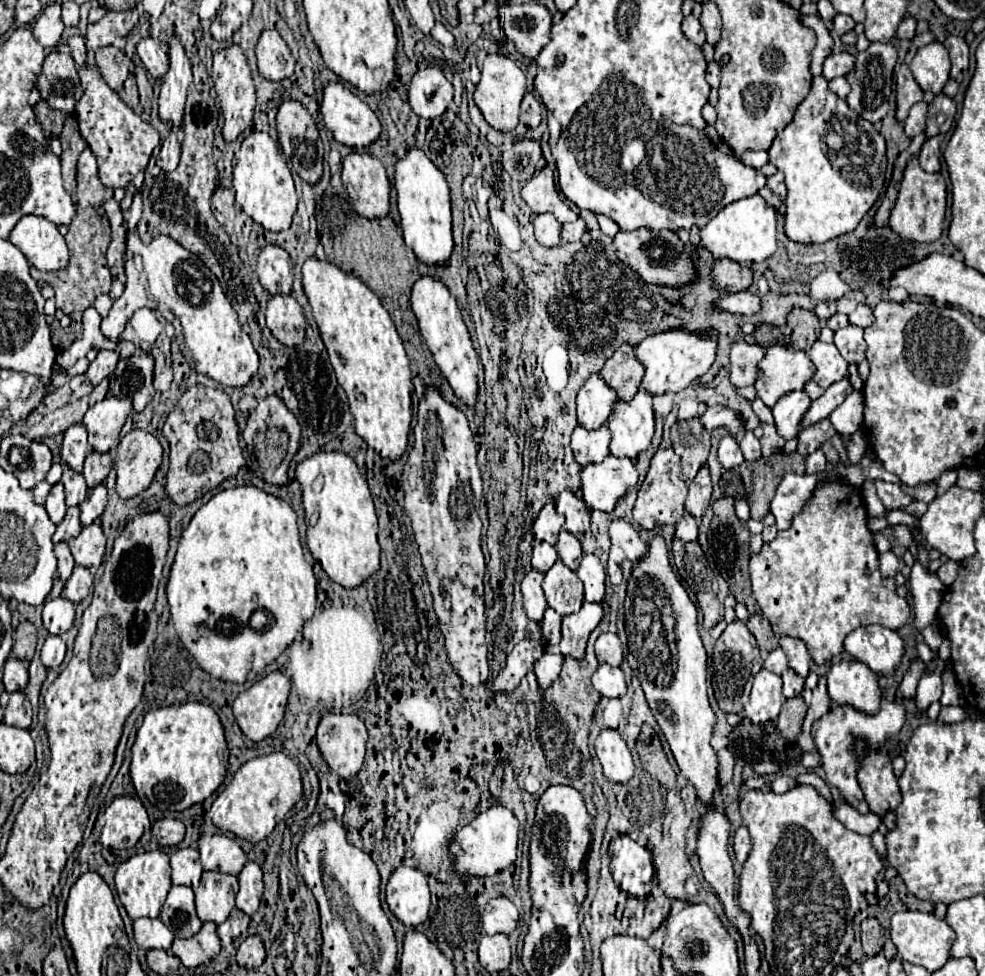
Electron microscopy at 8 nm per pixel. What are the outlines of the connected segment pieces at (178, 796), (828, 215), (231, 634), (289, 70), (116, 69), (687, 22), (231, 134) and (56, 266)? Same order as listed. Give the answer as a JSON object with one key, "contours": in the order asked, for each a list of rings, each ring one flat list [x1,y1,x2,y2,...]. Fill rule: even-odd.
{"contours":[[[200,702,178,704,170,708,156,708,144,716,144,722,136,734,136,742,132,746,132,764,130,778,138,794,144,794,148,802,160,810,184,812,186,808,204,802,212,792,222,784,228,768,228,746,224,740,224,728,220,724,218,714]],[[816,76,810,88,810,94,798,106,794,120,774,138,772,148,768,150,770,162,776,164,780,172,786,176,788,196,784,200,784,228,786,236,794,242,802,244,822,244,832,238,838,238,846,232,852,232,864,214,878,200,880,190,884,188,884,170,886,170,886,142,882,134,864,122,856,110,852,110,846,100,838,98,828,90,828,80,824,76]],[[238,486,218,492,196,512,182,532,166,594,174,628,202,670,234,684,254,680,296,640,302,624,314,614,316,578,312,566,304,560,294,510,284,500,256,486],[254,610,266,610,272,618,260,632,252,630,248,624]],[[276,30,262,32,256,44,256,58,260,74,270,82,278,82,294,74,294,58,290,48]],[[114,46,96,50,96,66,112,90,120,90,130,74,130,58]],[[692,14,684,18,682,22,682,34,696,46,702,46,706,42,706,34,702,32,702,24,698,22,698,18,694,18]],[[230,44,222,48,220,52,214,54,214,68,212,68,212,80,214,88,220,100,220,110,224,116,224,126,222,126,222,138,226,142,234,142,248,126,252,125,252,114,254,114,254,104,256,104,256,94,254,94,254,80,246,62,246,56,240,46]],[[24,216,10,234,10,242,22,250,38,270,62,270,68,266,68,248,56,224,42,216]]]}

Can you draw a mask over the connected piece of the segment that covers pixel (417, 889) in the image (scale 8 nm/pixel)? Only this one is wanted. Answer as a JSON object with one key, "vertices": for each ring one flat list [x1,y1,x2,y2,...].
{"vertices":[[396,868,386,886,386,902,392,914,406,928,426,922,430,908,430,888,426,876,416,868]]}

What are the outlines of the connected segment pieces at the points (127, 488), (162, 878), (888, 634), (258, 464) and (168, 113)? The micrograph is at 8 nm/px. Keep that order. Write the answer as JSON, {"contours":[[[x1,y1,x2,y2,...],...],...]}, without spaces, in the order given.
{"contours":[[[144,430,128,432,118,444,116,492,120,498,142,494,162,464,162,444]],[[162,850,136,854,130,860,122,862,116,870,116,892,132,920,142,918,142,916,156,918,162,910,162,904,166,900,170,886,172,886,170,884,170,862,168,862,168,854]],[[868,624,846,636,844,650,876,674,892,674,902,660,904,642,894,630,880,624]],[[266,396,258,408,248,418,248,424,242,432,242,438,246,442,248,454,252,458,252,470,258,478,262,478,268,484,286,486,288,484,288,466,294,454,300,448,300,426,298,420,294,420,294,414,278,400,278,396]],[[176,36,170,42,168,56,170,56,170,70,166,74,166,80,162,80,160,98,158,98,158,116,160,120,168,122,172,128,180,128,184,118,186,92,192,82,192,68]]]}

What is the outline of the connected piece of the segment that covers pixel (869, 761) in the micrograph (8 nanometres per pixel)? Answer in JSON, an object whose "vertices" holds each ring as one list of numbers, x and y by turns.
{"vertices":[[872,752,870,756,862,758,858,782,870,806,870,812,878,814,880,818,886,812,896,810,902,802,898,780,892,772,892,760,882,752]]}

